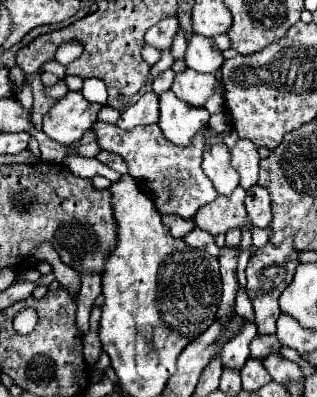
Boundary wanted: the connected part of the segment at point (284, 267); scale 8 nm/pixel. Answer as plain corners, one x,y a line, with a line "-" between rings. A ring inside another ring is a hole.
292,237
284,239
280,245
264,245
260,251
256,251
252,257
250,257
250,263
248,263
248,269
246,269
246,275
248,275
248,285
246,285
246,291
248,291
248,297
252,301
252,307
254,307
254,325
258,327
258,333
260,335
270,335
270,333
276,333
276,321
280,317
280,307
278,307
278,297
280,293
290,285
292,277
294,277
294,269
298,265
298,257
296,257
296,249
292,247

